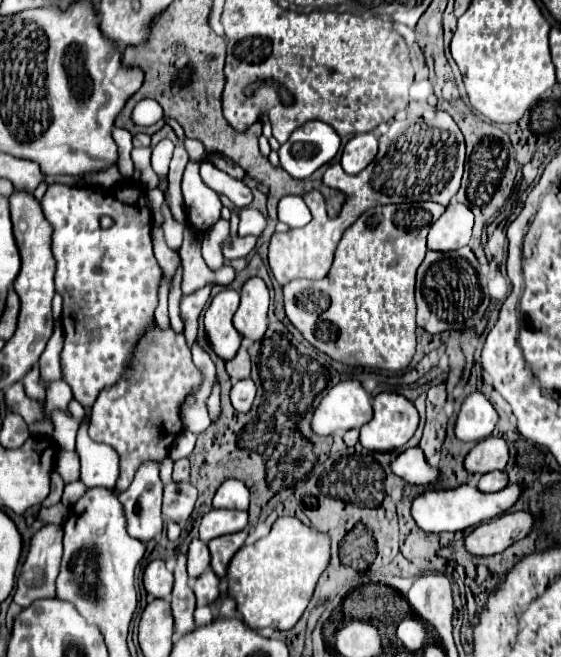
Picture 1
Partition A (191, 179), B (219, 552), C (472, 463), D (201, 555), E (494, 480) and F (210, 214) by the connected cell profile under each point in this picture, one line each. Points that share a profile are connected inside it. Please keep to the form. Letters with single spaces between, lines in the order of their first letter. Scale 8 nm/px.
A F
B
C
D
E

